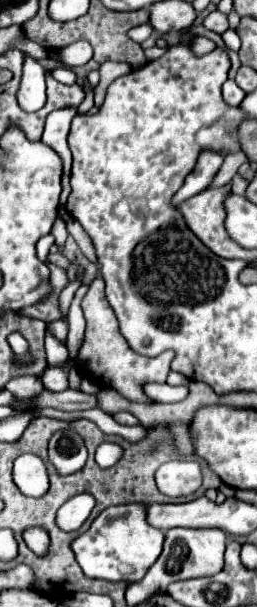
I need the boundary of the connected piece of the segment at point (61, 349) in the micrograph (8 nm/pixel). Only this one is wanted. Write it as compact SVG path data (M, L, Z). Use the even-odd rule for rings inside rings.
M46 335L46 355L48 355L48 363L54 367L64 367L68 361L66 345L58 345L58 341L54 341L54 337L48 335Z

